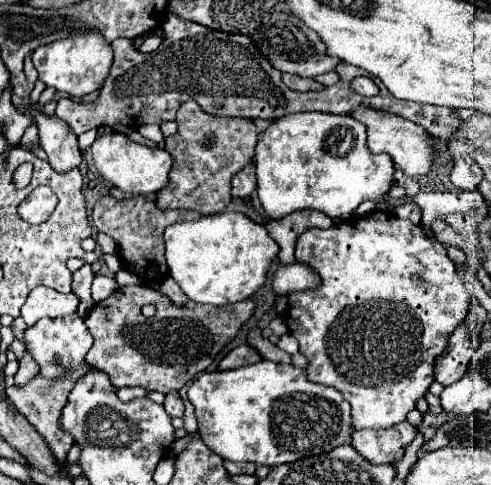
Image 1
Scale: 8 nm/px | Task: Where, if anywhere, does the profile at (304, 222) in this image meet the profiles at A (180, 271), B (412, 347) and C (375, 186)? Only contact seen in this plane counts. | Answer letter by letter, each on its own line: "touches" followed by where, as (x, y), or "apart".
A: touches (274, 240)
B: touches (306, 230)
C: touches (305, 209)

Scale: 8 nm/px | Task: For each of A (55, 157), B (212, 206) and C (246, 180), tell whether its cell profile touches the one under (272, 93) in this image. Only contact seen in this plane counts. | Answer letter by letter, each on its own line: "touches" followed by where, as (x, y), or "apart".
A: touches (67, 124)
B: touches (186, 101)
C: apart

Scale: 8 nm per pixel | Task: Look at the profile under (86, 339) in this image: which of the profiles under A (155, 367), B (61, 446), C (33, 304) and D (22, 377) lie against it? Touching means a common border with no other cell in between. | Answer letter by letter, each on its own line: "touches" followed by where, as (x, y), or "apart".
A: touches (92, 339)
B: touches (58, 378)
C: touches (52, 316)
D: touches (34, 361)

